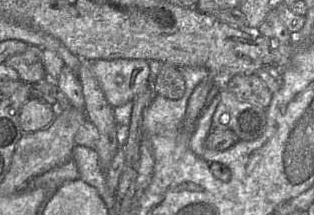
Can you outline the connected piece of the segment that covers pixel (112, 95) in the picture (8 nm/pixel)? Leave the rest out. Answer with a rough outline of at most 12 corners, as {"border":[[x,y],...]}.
{"border":[[149,61],[88,63],[113,108],[150,81]]}

